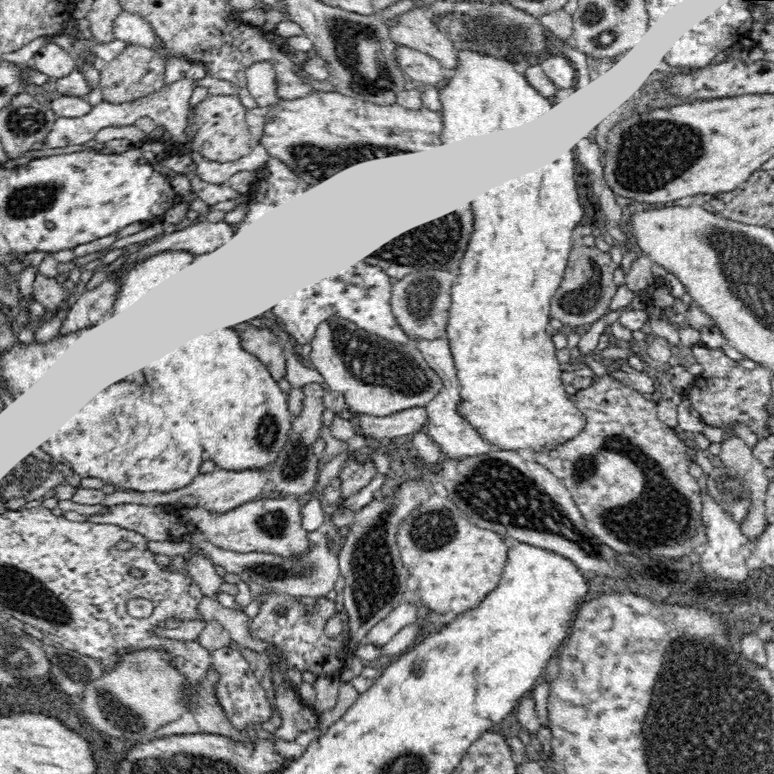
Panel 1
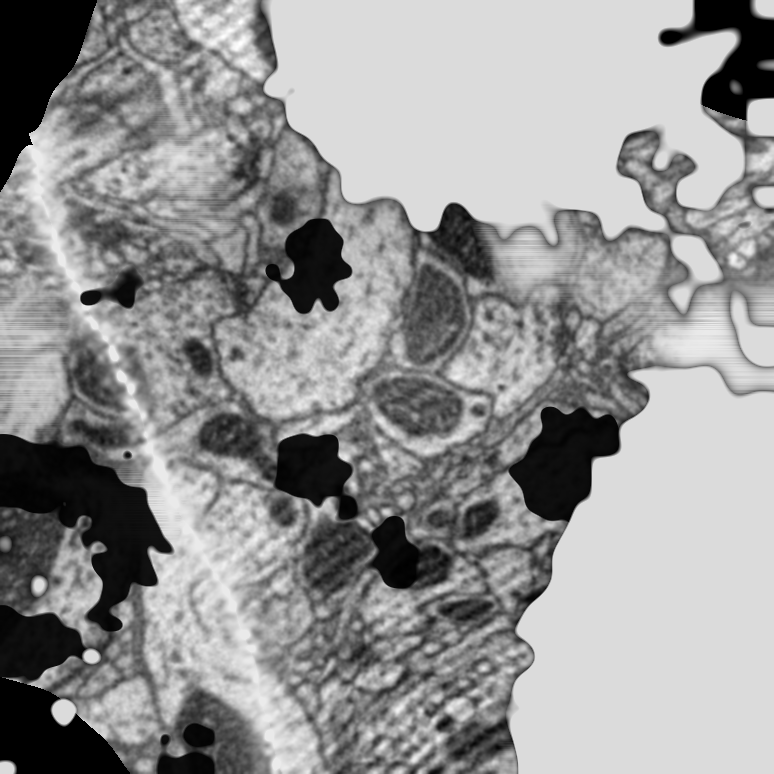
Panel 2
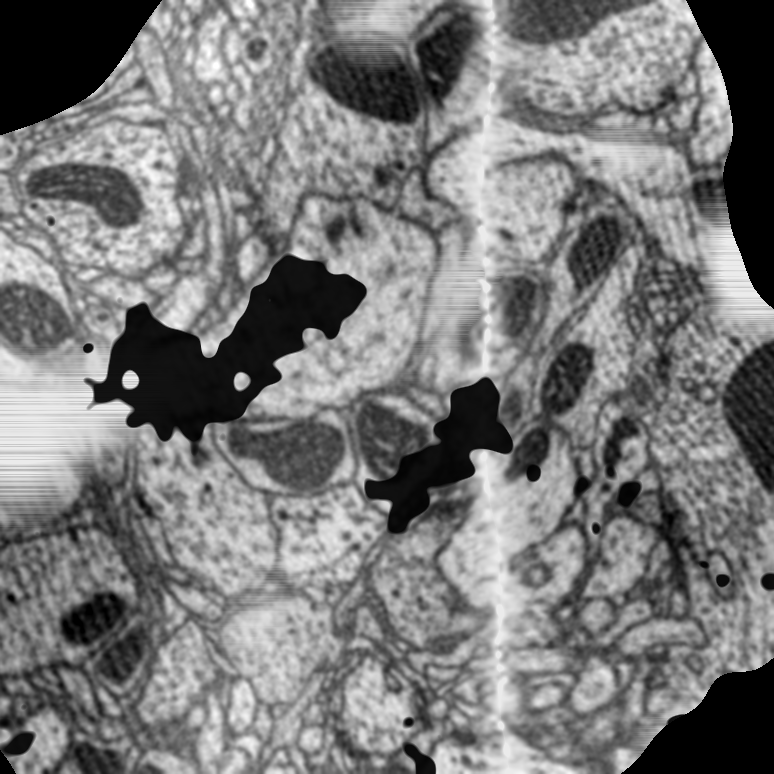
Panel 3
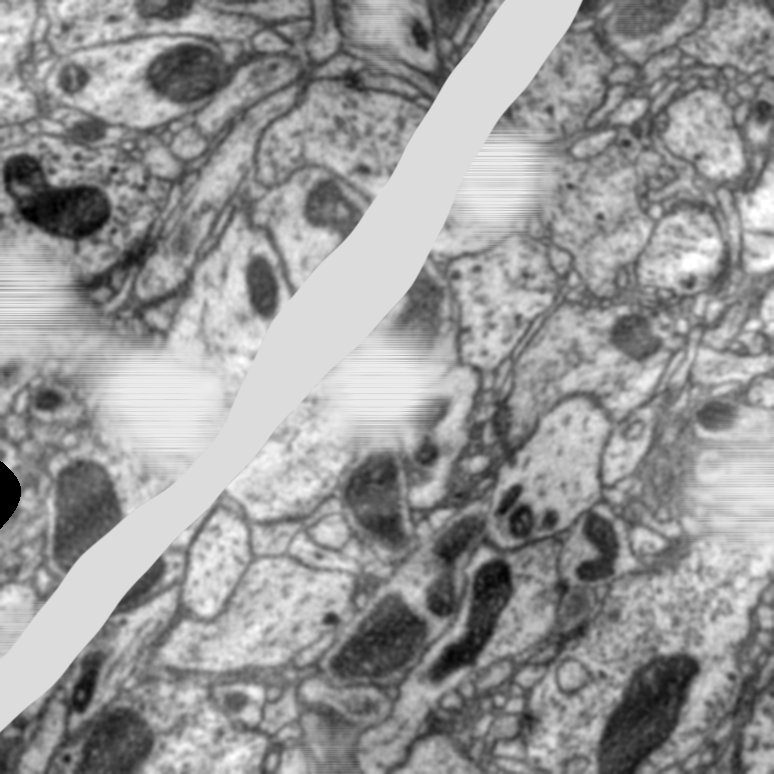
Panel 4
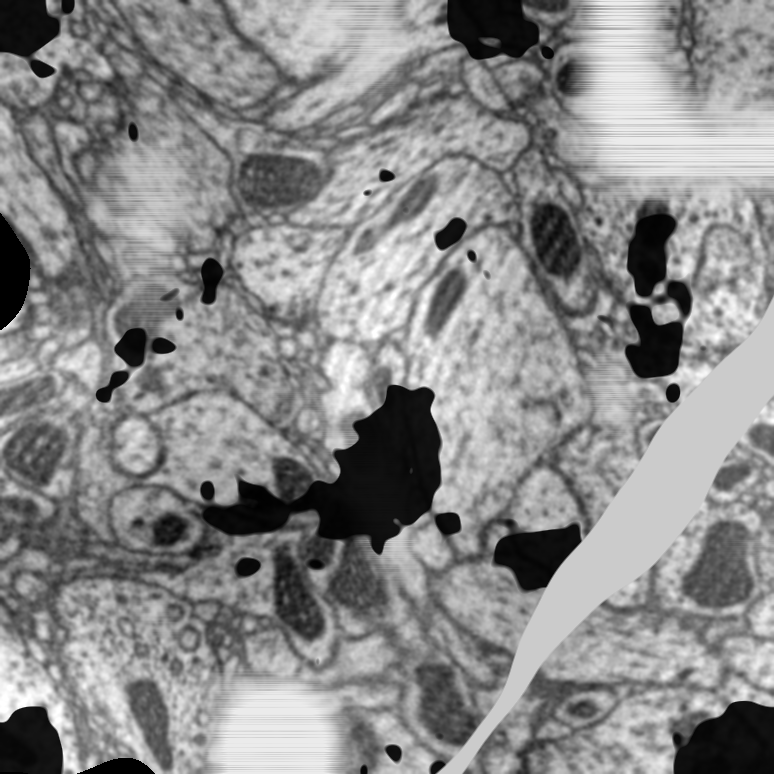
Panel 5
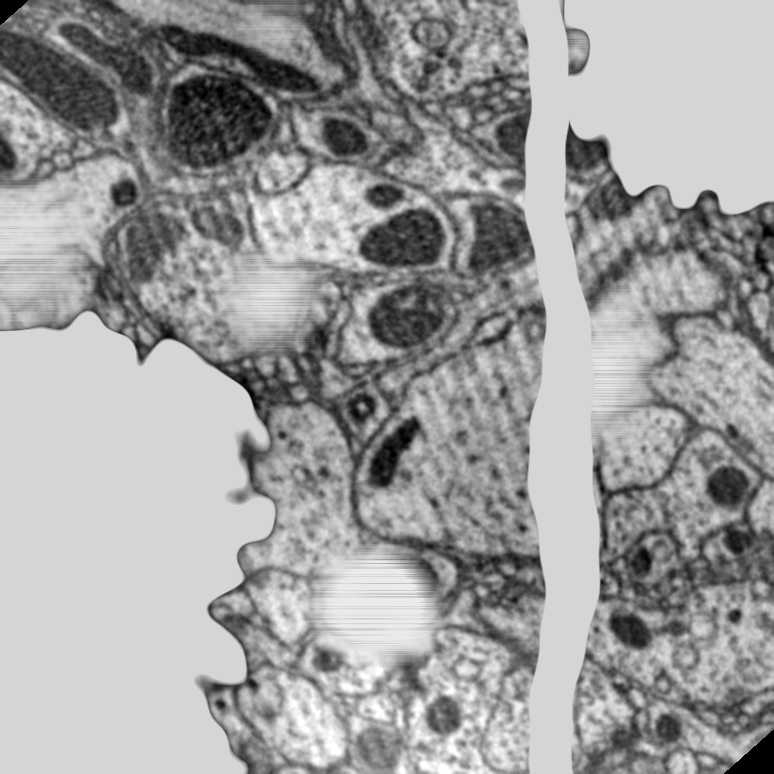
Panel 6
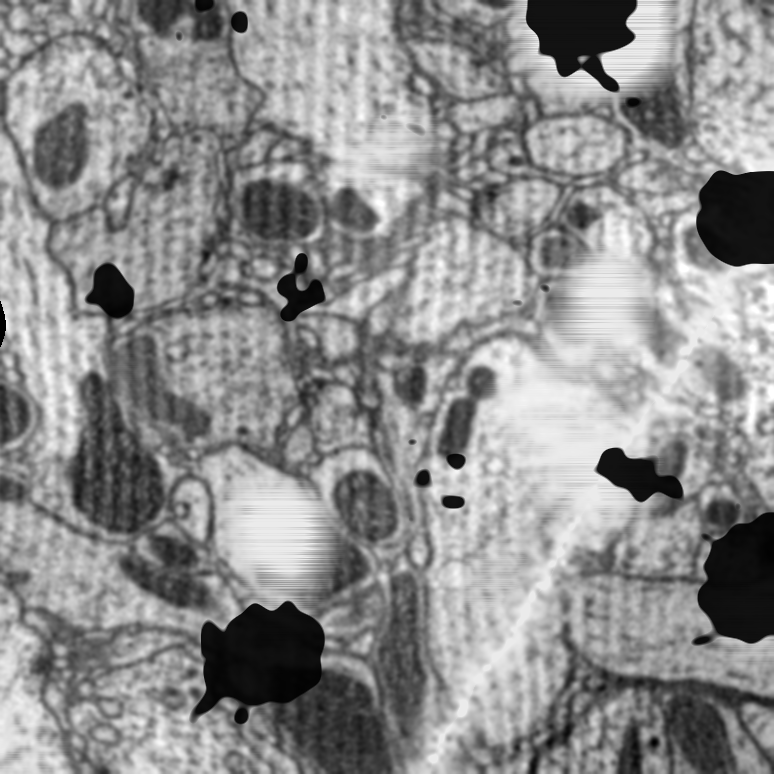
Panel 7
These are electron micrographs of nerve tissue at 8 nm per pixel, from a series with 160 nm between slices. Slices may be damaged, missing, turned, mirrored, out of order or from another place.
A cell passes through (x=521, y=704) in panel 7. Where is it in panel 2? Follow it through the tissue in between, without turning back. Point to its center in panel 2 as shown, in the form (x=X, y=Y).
(x=300, y=350)

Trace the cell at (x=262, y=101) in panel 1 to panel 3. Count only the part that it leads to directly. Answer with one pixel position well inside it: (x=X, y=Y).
(x=193, y=597)

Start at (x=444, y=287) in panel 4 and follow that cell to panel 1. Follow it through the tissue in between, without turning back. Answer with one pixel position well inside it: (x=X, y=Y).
(x=422, y=298)

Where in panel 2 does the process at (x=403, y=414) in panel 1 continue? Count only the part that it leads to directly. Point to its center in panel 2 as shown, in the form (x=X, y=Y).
(x=399, y=462)

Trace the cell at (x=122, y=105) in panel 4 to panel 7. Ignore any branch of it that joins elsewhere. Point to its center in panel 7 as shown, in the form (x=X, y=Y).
(x=575, y=145)

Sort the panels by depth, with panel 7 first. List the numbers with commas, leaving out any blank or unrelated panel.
7, 6, 5, 4, 3, 2, 1

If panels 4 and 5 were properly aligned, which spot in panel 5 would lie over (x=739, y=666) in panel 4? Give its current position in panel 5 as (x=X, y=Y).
(x=48, y=644)

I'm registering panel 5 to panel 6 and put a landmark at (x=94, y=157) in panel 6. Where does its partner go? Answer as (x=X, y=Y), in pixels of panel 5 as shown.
(x=32, y=333)

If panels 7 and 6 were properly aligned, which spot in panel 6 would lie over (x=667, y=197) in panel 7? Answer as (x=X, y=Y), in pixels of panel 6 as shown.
(x=396, y=734)

